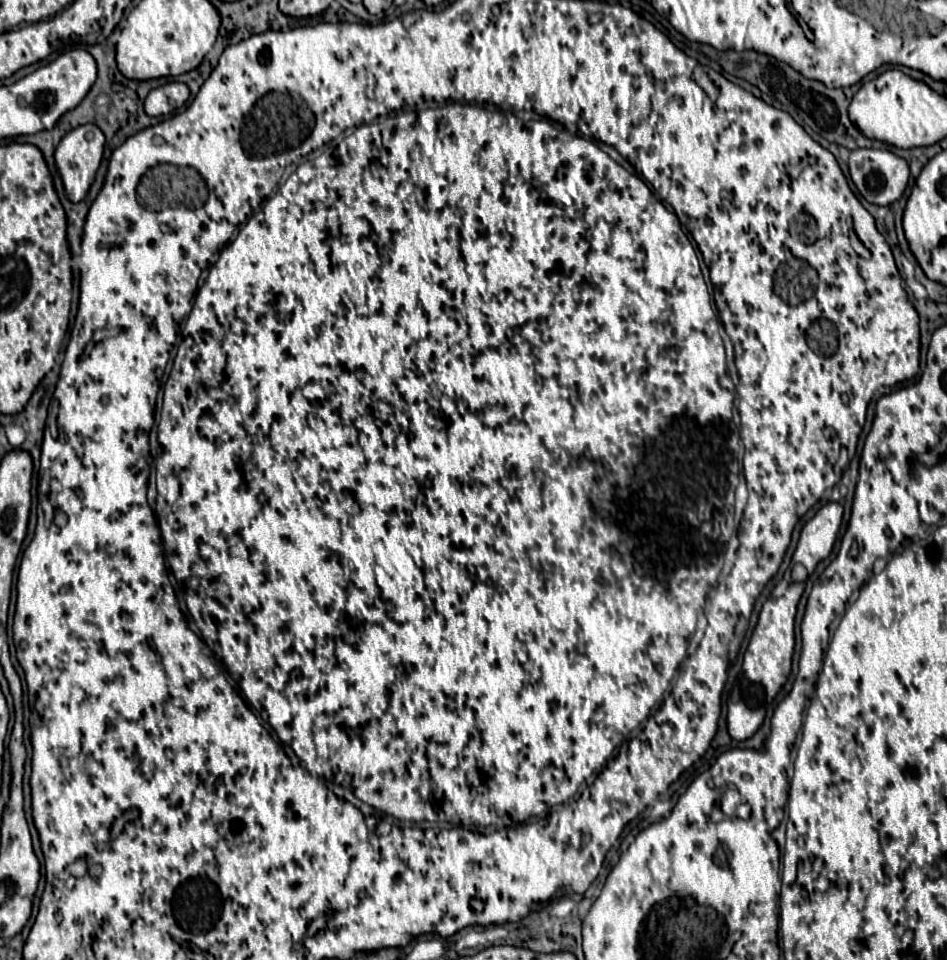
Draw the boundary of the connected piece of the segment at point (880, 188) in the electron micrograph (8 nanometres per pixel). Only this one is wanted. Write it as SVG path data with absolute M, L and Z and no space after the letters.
M855 149L849 155L849 173L859 189L859 193L875 205L891 205L903 197L909 183L909 165L905 159L897 157L885 149Z

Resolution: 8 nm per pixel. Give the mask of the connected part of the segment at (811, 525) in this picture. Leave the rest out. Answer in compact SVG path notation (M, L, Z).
M827 503L821 507L815 517L801 529L801 537L793 553L793 563L803 563L811 573L821 559L829 557L841 527L841 519L843 507L839 503Z

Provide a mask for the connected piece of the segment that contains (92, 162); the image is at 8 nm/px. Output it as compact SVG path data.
M81 125L81 127L69 131L69 133L61 139L59 147L55 149L57 169L59 169L59 173L61 173L61 179L63 179L67 197L69 197L73 203L85 199L89 187L93 185L95 173L97 173L97 169L99 169L99 165L101 165L103 147L105 147L105 135L103 135L103 131L101 131L97 125Z

